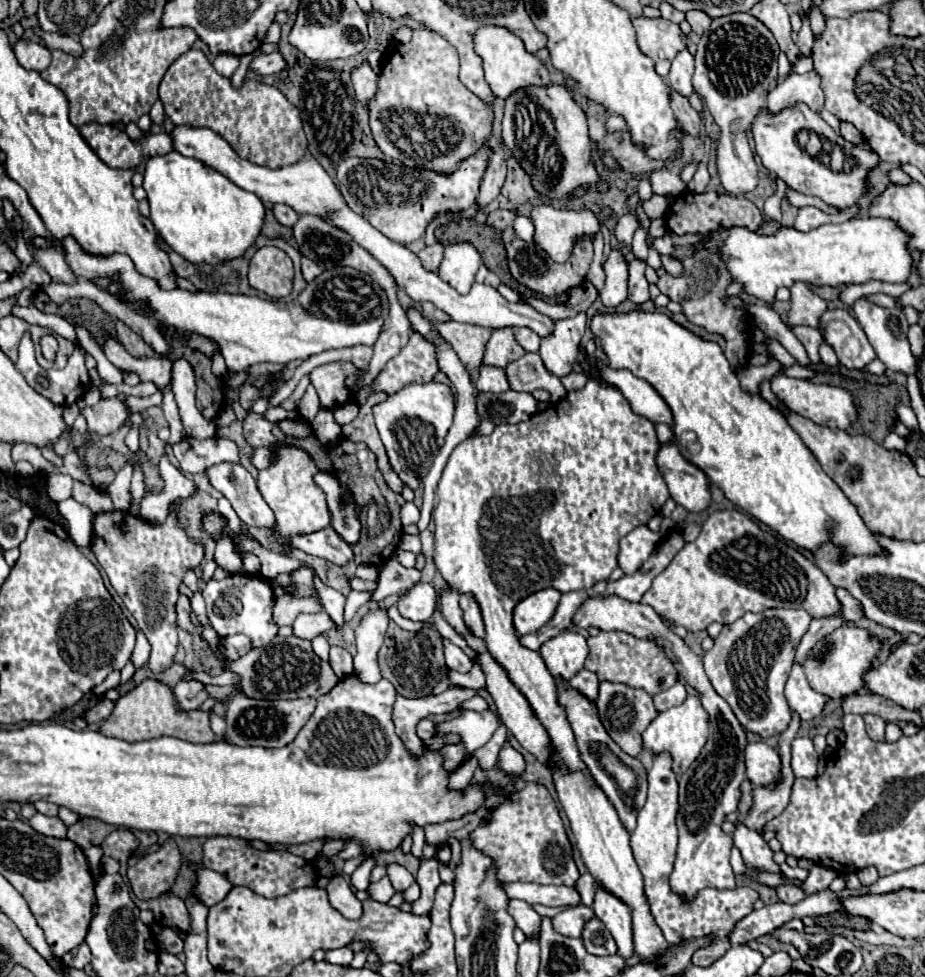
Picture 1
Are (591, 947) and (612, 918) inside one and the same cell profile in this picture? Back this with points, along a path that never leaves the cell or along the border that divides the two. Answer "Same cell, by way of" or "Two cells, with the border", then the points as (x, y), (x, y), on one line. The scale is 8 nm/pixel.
Two cells, with the border (595, 916), (597, 920), (604, 923), (605, 928), (612, 934), (613, 940), (617, 945), (617, 954)

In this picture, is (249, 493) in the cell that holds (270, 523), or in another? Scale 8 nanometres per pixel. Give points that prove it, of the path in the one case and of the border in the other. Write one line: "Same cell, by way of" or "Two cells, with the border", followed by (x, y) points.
Same cell, by way of (256, 507)

